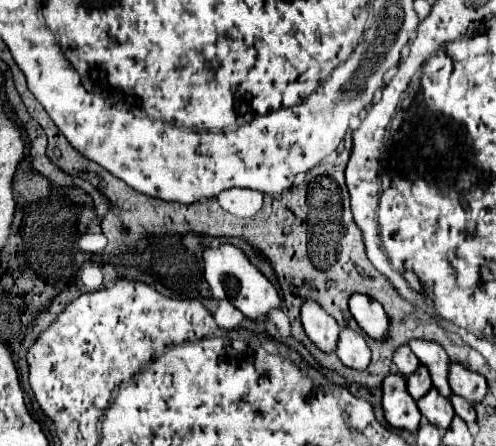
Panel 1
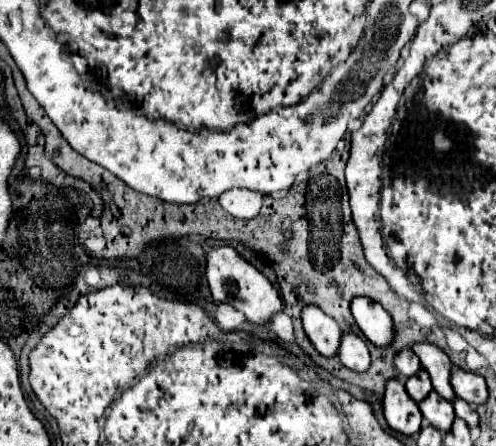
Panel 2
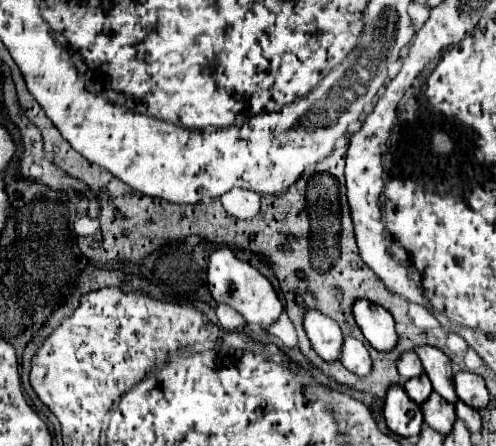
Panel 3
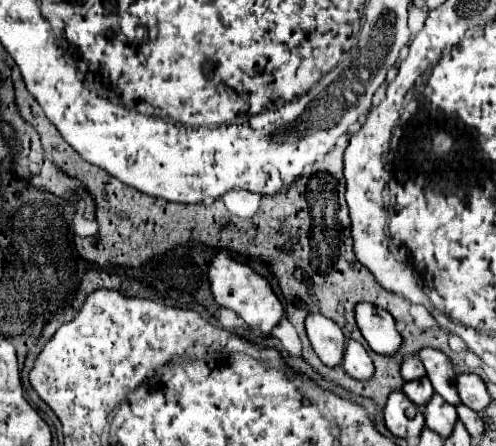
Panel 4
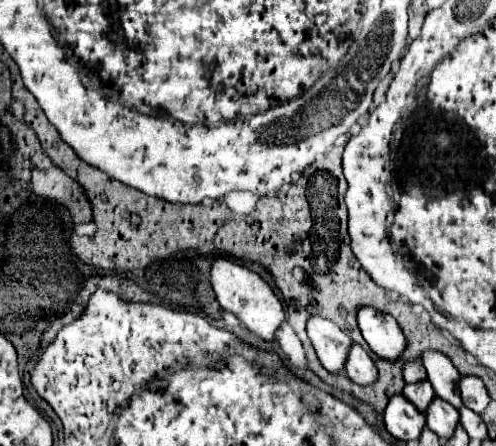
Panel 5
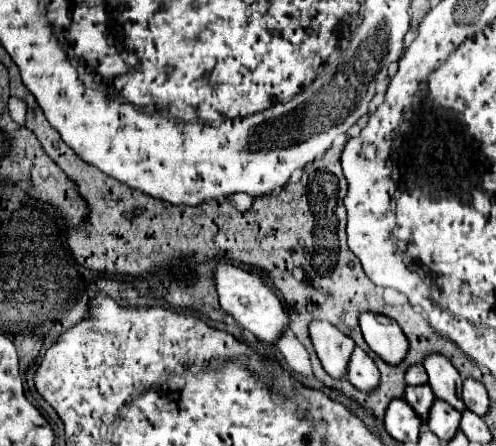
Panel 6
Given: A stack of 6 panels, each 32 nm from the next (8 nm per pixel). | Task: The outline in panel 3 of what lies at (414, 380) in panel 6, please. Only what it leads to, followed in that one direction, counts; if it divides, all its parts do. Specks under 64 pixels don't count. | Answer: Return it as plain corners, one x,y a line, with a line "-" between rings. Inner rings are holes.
406,352
398,362
398,372
400,372
402,380
410,380
410,378
422,376
424,368
420,364
420,358
414,352

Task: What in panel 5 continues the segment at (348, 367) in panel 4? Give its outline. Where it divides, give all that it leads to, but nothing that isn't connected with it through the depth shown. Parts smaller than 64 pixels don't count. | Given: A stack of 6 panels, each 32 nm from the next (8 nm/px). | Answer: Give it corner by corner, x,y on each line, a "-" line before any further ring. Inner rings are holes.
352,344
352,352
348,356
348,364
344,366
346,376
358,386
372,386
378,380
378,370
366,350
358,344

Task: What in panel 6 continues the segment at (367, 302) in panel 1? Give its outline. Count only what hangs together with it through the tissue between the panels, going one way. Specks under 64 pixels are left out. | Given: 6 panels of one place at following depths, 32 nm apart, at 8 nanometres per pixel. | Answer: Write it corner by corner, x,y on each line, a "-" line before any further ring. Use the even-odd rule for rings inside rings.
366,312
360,316
360,328
370,350
390,366
398,366
406,358
410,348
408,338
392,318

